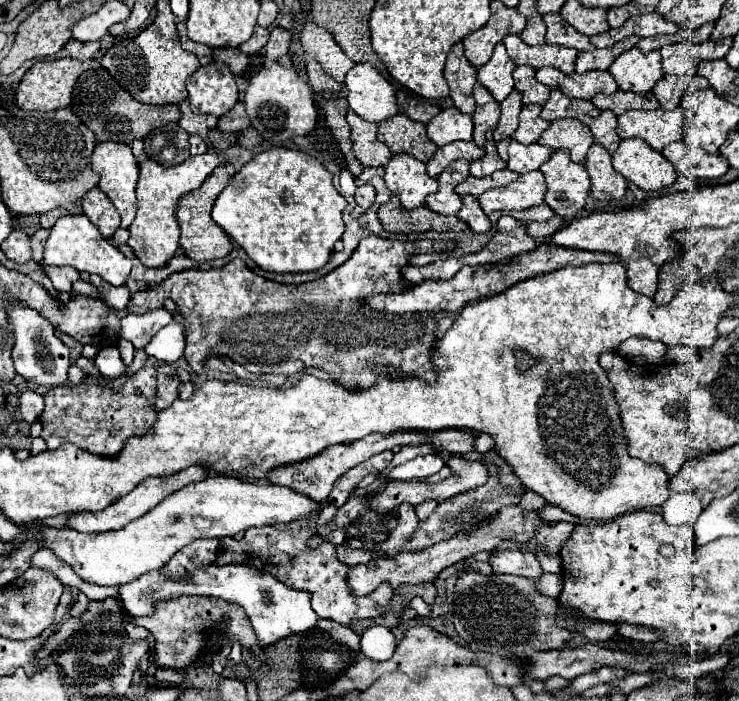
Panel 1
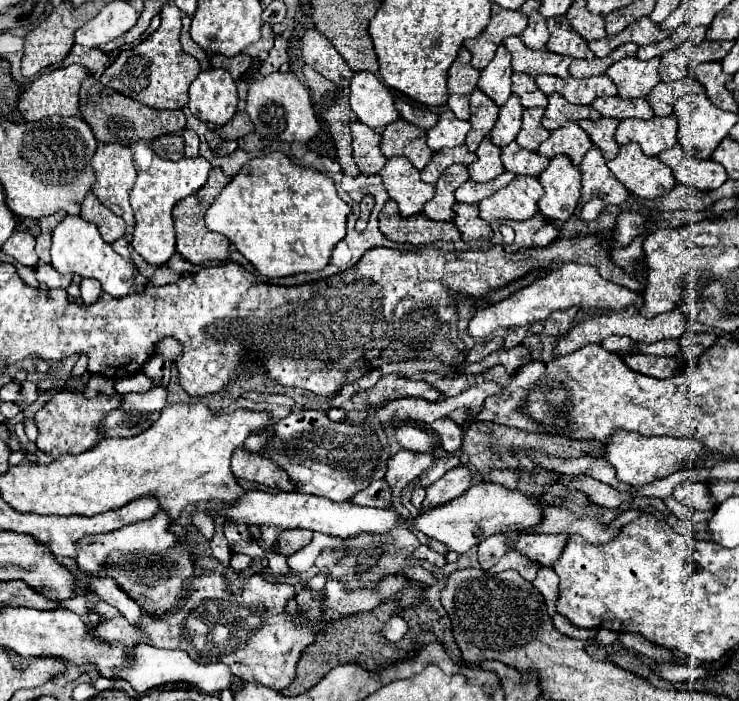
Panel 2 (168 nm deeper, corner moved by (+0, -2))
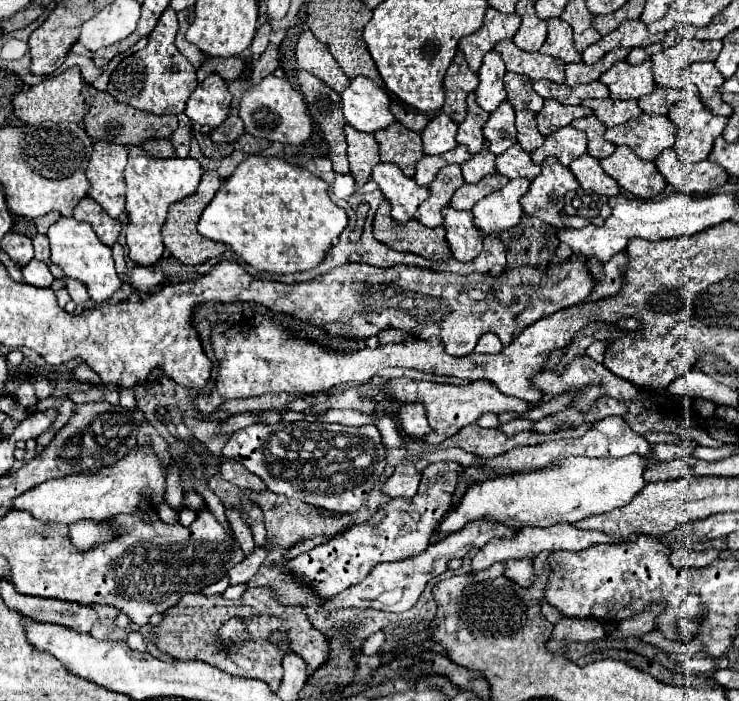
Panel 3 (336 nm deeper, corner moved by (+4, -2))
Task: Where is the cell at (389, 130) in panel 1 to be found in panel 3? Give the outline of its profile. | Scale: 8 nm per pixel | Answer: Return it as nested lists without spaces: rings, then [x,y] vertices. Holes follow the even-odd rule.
[[[392,122],[388,128],[374,134],[382,162],[396,164],[408,178],[414,176],[418,160],[424,156],[420,134],[408,130],[400,122]]]

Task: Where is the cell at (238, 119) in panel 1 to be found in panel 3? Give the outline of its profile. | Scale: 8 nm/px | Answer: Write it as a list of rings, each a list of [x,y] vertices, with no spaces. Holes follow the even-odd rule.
[[[230,114],[230,116],[222,122],[222,126],[218,126],[218,128],[214,128],[214,130],[210,132],[210,138],[212,138],[212,142],[216,142],[216,144],[224,144],[224,142],[232,144],[232,142],[236,142],[242,134],[244,134],[244,124],[242,124],[240,116]]]

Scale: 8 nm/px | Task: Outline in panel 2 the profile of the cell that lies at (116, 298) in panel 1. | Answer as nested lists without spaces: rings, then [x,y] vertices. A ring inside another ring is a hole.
[[[82,280],[80,290],[82,290],[84,304],[96,304],[100,300],[100,296],[102,296],[102,286],[96,280]]]

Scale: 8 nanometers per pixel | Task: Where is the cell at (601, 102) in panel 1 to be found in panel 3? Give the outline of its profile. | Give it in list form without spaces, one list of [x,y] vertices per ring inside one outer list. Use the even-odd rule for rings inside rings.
[[[602,98],[602,100],[584,100],[584,106],[594,110],[594,116],[606,124],[606,126],[616,126],[624,124],[630,118],[636,118],[642,110],[638,108],[636,100],[612,100],[612,98]]]

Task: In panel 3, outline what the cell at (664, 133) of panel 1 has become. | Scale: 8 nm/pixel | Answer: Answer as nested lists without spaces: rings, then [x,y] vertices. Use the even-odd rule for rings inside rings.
[[[640,114],[626,124],[608,128],[604,138],[632,148],[642,160],[654,160],[662,150],[674,146],[674,132],[674,124],[666,116]]]

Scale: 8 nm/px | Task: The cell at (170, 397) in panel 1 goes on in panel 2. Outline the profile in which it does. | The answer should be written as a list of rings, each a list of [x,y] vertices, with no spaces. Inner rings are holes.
[[[156,386],[148,392],[126,394],[124,404],[108,418],[104,418],[104,426],[100,426],[106,438],[130,438],[144,432],[152,422],[160,416],[160,410],[166,406],[168,390]]]

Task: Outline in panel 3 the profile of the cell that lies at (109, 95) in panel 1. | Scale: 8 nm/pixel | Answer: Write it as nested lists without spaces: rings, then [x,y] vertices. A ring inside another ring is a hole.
[[[84,86],[82,94],[88,106],[88,112],[84,116],[84,128],[96,140],[106,140],[122,146],[138,146],[150,138],[170,138],[178,126],[176,116],[158,116],[144,110],[136,110],[128,104],[116,102],[108,92],[100,92],[94,86]]]

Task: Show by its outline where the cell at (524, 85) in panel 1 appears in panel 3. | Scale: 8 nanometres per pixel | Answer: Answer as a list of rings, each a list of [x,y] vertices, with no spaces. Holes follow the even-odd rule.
[[[506,72],[504,76],[504,88],[508,92],[508,102],[514,106],[514,110],[530,110],[540,112],[542,110],[542,98],[532,90],[532,80]]]

